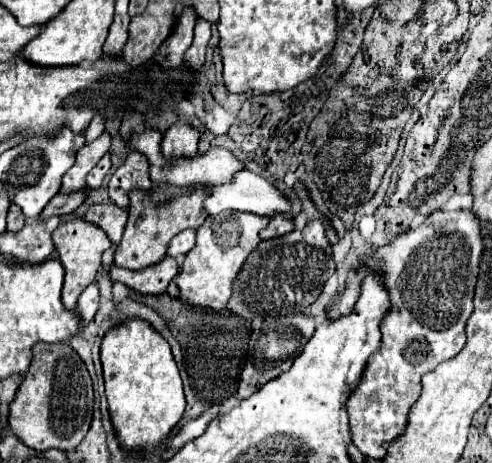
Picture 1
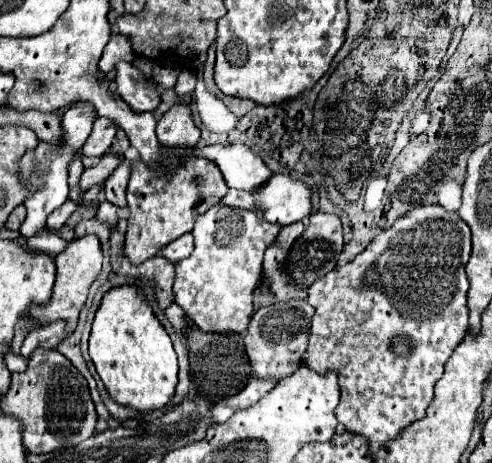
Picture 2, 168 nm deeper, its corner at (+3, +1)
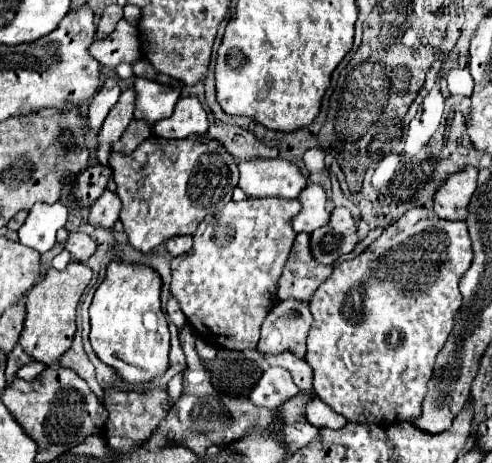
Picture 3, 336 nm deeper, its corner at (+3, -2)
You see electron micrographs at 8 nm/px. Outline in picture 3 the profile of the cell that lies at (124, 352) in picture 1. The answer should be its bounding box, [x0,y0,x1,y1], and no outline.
[89,259,169,383]

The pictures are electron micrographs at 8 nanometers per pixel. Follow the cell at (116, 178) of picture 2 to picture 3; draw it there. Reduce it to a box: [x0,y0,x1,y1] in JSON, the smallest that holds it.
[87,191,121,229]

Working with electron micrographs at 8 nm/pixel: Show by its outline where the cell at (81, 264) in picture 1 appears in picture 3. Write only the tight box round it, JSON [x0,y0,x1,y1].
[19,263,93,367]

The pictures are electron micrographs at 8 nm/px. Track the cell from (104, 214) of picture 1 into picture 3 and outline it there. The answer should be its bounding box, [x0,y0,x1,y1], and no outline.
[65,233,97,263]

